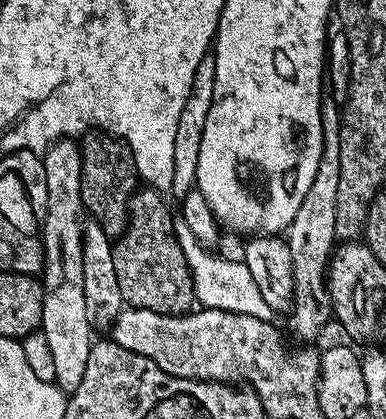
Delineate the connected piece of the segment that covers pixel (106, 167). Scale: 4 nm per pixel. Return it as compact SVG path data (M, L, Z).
M110 133L84 134L81 139L81 150L83 164L79 184L86 214L94 222L100 223L107 235L118 237L127 227L132 188L136 186L134 183L137 183L133 153L122 139L117 139Z

